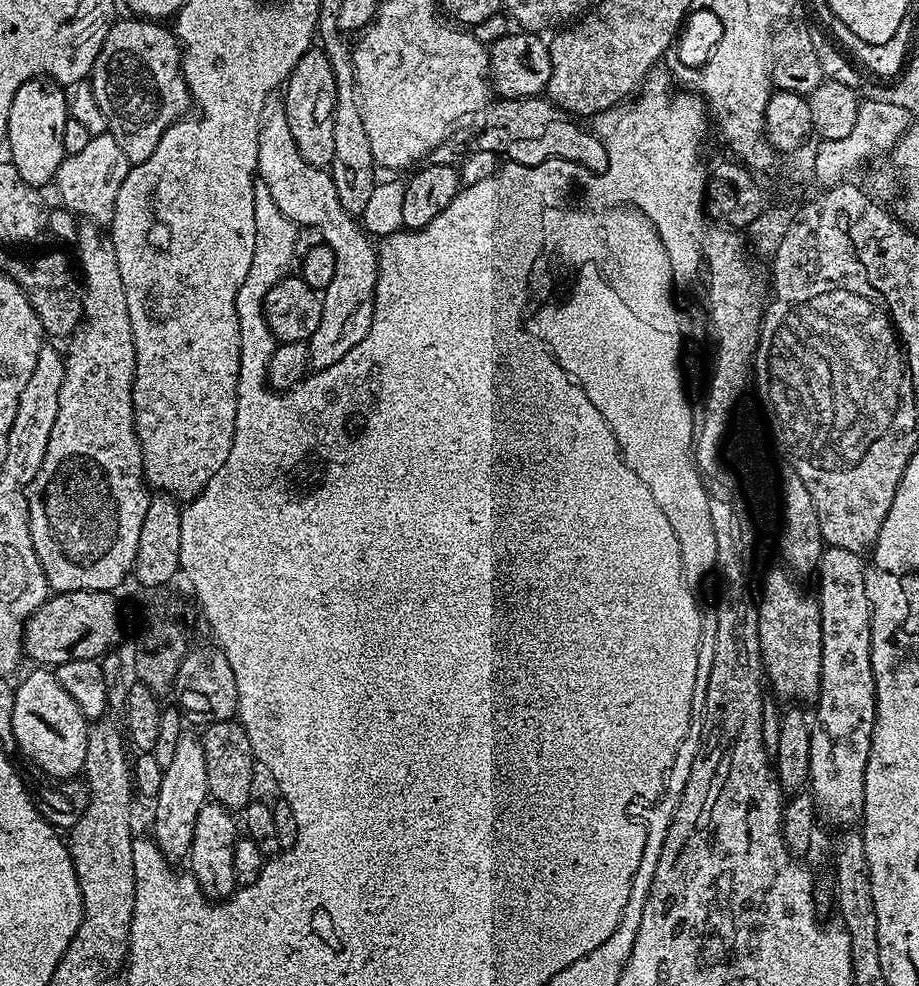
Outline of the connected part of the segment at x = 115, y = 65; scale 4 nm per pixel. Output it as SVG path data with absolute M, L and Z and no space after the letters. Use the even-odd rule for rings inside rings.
M147 18L127 19L117 19L106 34L106 42L92 67L90 83L94 98L98 98L98 106L102 106L102 114L106 114L107 135L112 136L118 146L122 146L122 154L126 154L129 165L133 165L146 162L146 158L154 154L154 146L158 146L162 134L166 134L168 127L189 111L190 97L184 71L180 68L182 49L175 31Z

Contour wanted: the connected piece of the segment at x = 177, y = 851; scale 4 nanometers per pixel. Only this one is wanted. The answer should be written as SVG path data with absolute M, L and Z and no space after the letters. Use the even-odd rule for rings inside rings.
M181 731L178 738L178 747L174 749L174 758L170 762L170 766L164 768L162 774L162 790L158 790L158 794L154 798L156 804L156 813L152 816L152 832L156 844L164 851L165 856L173 862L183 861L188 855L192 839L194 838L194 822L198 822L198 810L202 810L202 806L209 799L208 783L206 782L206 750L202 750L202 742L197 733Z

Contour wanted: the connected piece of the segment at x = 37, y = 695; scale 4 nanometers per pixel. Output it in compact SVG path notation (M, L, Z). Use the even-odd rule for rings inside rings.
M44 666L33 669L21 684L15 685L12 738L15 747L20 747L46 775L68 782L84 771L90 724L82 710L78 710L78 702L62 690L62 682L58 682L55 671Z

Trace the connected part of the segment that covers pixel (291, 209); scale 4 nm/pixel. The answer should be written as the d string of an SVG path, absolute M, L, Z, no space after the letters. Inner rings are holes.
M269 102L265 104L260 119L260 129L258 130L258 166L256 167L256 176L259 183L270 190L270 198L274 198L278 210L286 214L294 225L300 228L313 228L322 230L324 243L334 250L334 278L330 278L330 286L322 289L322 295L319 297L320 317L318 326L314 334L309 336L306 343L308 346L308 358L313 369L319 370L334 366L362 338L366 336L372 321L372 298L376 295L376 275L378 274L378 255L377 245L373 237L362 227L361 221L354 218L353 213L348 212L342 207L342 202L338 202L338 190L334 190L331 171L315 168L298 150L298 142L294 142L294 134L290 134L290 122L286 122L286 110L283 103Z

